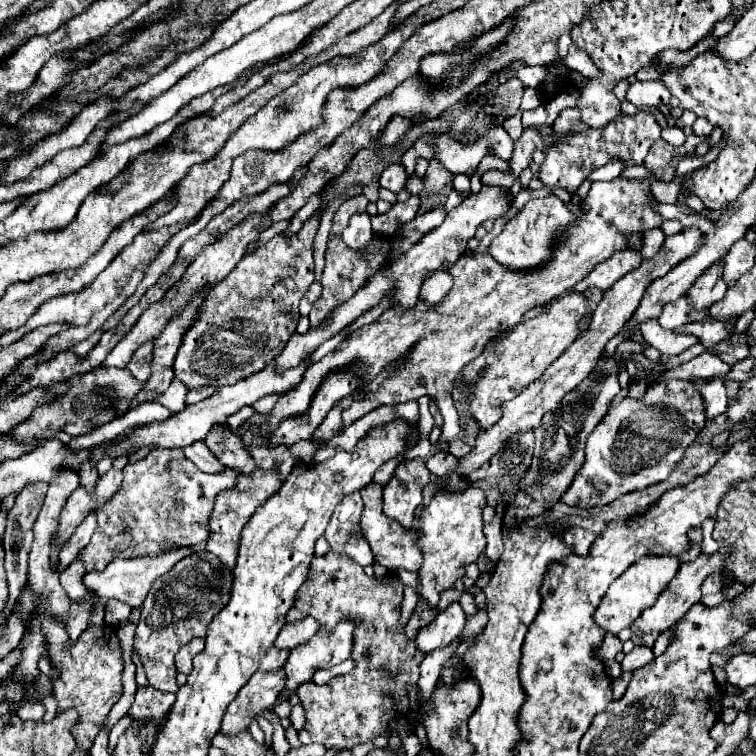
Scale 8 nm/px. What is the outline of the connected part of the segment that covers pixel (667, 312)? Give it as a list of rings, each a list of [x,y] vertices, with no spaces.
[[[681,297],[679,301],[673,301],[673,303],[663,305],[663,311],[659,315],[659,325],[665,327],[665,329],[677,329],[677,327],[681,327],[685,323],[703,321],[703,319],[709,319],[709,311],[707,313],[695,313],[687,305],[687,299]]]

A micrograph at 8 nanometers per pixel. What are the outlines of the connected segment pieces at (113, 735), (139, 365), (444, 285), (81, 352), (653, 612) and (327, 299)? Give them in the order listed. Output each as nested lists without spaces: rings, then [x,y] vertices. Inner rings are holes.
[[[121,717],[115,725],[113,725],[113,729],[111,729],[111,733],[109,733],[109,753],[115,749],[115,745],[117,745],[117,739],[125,733],[125,729],[129,727],[133,723],[133,719],[131,717]]]
[[[149,341],[149,343],[143,345],[143,347],[139,347],[139,349],[135,351],[135,355],[131,357],[129,365],[127,365],[127,369],[131,371],[131,375],[133,375],[137,381],[143,381],[143,375],[151,373],[151,367],[149,367],[149,361],[151,361],[151,345],[153,345],[153,341]]]
[[[449,269],[429,271],[421,283],[421,291],[419,291],[419,299],[417,299],[415,309],[427,311],[429,307],[437,305],[449,293],[451,285],[453,285],[453,277],[451,277]]]
[[[101,329],[95,333],[95,335],[91,335],[89,339],[85,339],[85,341],[81,341],[81,343],[75,343],[73,345],[73,351],[79,355],[79,357],[85,357],[95,345],[97,345],[97,341],[99,341],[99,337],[101,337]]]
[[[715,553],[713,557],[699,555],[699,557],[697,557],[695,561],[691,561],[691,563],[683,563],[683,565],[679,567],[675,579],[671,581],[671,585],[659,595],[657,603],[655,603],[653,607],[645,609],[645,611],[641,613],[641,617],[637,617],[635,623],[631,623],[631,631],[633,631],[631,641],[633,641],[635,645],[653,647],[655,639],[657,639],[663,631],[667,631],[671,625],[675,625],[679,619],[683,619],[683,615],[685,615],[695,603],[699,603],[702,597],[701,583],[703,583],[703,579],[705,579],[711,571],[721,569],[721,567],[723,567],[723,557],[719,557],[719,553]]]
[[[331,233],[331,235],[329,235],[329,243],[327,243],[327,253],[325,253],[325,269],[323,269],[323,277],[321,277],[323,293],[321,293],[321,297],[315,301],[313,311],[311,311],[311,315],[309,315],[311,325],[317,327],[323,319],[329,317],[331,309],[335,309],[335,307],[339,307],[341,303],[345,303],[359,287],[363,287],[365,281],[367,281],[381,265],[387,263],[389,253],[391,253],[391,245],[389,245],[387,237],[375,237],[375,239],[367,245],[367,249],[355,251],[355,249],[349,249],[347,245],[343,245],[341,235]]]

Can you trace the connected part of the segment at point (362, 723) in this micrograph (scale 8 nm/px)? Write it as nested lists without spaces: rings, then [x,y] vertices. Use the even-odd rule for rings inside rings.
[[[327,553],[325,557],[315,557],[311,561],[309,577],[303,583],[303,587],[295,595],[295,607],[313,619],[317,619],[323,625],[335,625],[341,619],[355,623],[355,637],[353,637],[353,661],[355,669],[347,675],[333,677],[325,685],[315,685],[313,681],[303,683],[297,689],[299,701],[305,709],[305,729],[311,735],[315,743],[323,743],[327,749],[337,747],[339,751],[351,749],[357,743],[365,743],[367,739],[373,739],[377,735],[409,735],[417,723],[419,715],[419,691],[417,691],[417,679],[419,679],[419,663],[423,661],[423,655],[415,649],[413,641],[407,641],[405,631],[399,627],[399,601],[403,601],[403,583],[393,577],[389,583],[383,583],[383,579],[367,577],[363,567],[355,563],[347,555],[339,553]]]

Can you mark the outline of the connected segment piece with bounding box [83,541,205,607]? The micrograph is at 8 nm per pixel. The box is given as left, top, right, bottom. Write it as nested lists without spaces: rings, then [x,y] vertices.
[[[201,541],[197,545],[189,545],[189,547],[173,547],[173,549],[167,549],[167,551],[159,553],[159,555],[155,555],[155,557],[145,555],[145,557],[135,557],[135,559],[115,559],[101,573],[95,573],[95,571],[87,573],[83,577],[83,583],[85,583],[85,587],[89,591],[93,591],[103,601],[119,599],[119,601],[123,601],[123,603],[127,603],[131,607],[139,607],[143,603],[143,599],[147,597],[147,593],[149,593],[155,579],[159,579],[167,571],[171,571],[171,567],[177,561],[181,561],[183,557],[187,557],[191,553],[197,553],[197,551],[203,551],[203,549],[205,549],[205,541]]]

